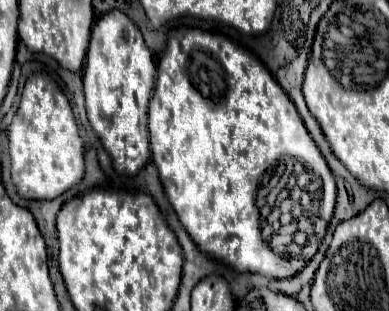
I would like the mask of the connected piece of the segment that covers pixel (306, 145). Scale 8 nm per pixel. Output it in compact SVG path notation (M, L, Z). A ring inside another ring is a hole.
M195 28L173 30L159 60L155 92L149 102L149 140L165 194L183 228L205 254L223 260L239 272L263 274L269 278L289 278L305 266L307 258L303 254L295 257L277 254L264 242L260 210L255 204L255 193L259 190L263 170L271 170L279 158L299 158L299 162L307 162L307 166L319 174L323 182L319 228L325 228L333 216L337 188L325 158L307 134L295 104L287 98L287 92L275 82L259 58L243 48L237 48L221 34Z

